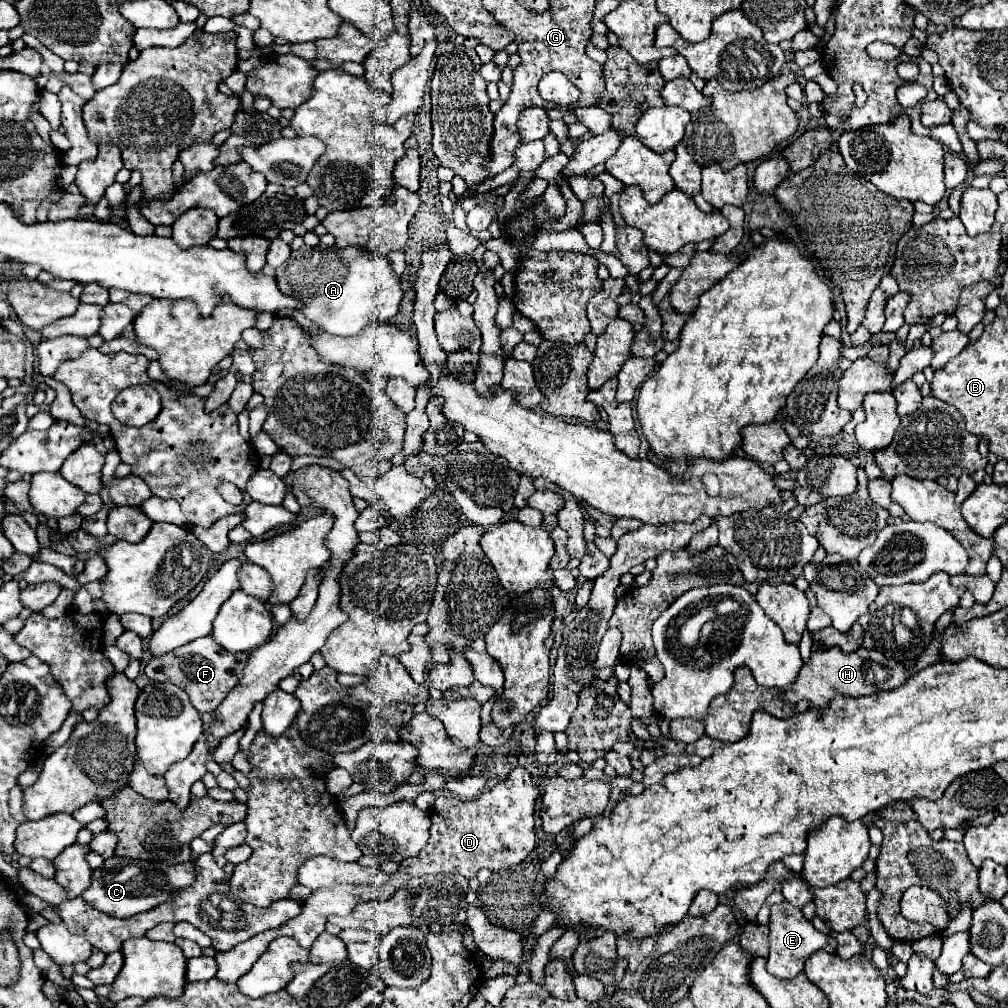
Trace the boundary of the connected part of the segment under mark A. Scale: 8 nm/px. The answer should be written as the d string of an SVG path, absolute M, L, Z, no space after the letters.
M303 246L301 250L293 252L287 262L275 268L275 280L283 294L299 298L303 304L301 312L319 324L321 330L327 330L333 336L357 336L365 330L365 326L373 322L387 322L399 312L399 302L403 298L403 290L399 278L393 274L391 264L387 258L371 258L365 250L349 246L345 250L335 246Z

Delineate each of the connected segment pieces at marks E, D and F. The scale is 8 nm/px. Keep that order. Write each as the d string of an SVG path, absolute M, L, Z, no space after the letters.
M781 902L771 906L771 918L769 918L769 956L767 956L767 970L771 974L775 974L777 978L793 978L803 970L805 960L817 952L817 950L825 950L825 952L835 952L837 942L827 936L821 934L805 916L799 908L789 906L789 902Z
M515 766L509 776L495 788L479 794L471 800L441 796L435 800L431 812L431 838L427 846L413 858L401 862L399 872L393 874L382 891L371 889L370 899L385 901L405 882L415 876L427 874L461 874L465 878L475 878L481 868L499 872L511 868L527 858L535 848L535 800L539 790L531 780L531 774L523 766Z
M207 634L199 640L193 640L173 652L169 652L169 654L151 658L145 666L145 676L155 682L173 682L173 684L181 686L189 694L193 706L199 712L211 714L225 700L225 696L239 684L247 662L249 662L247 652L231 654L231 652L223 650L221 646L217 646L213 636Z

